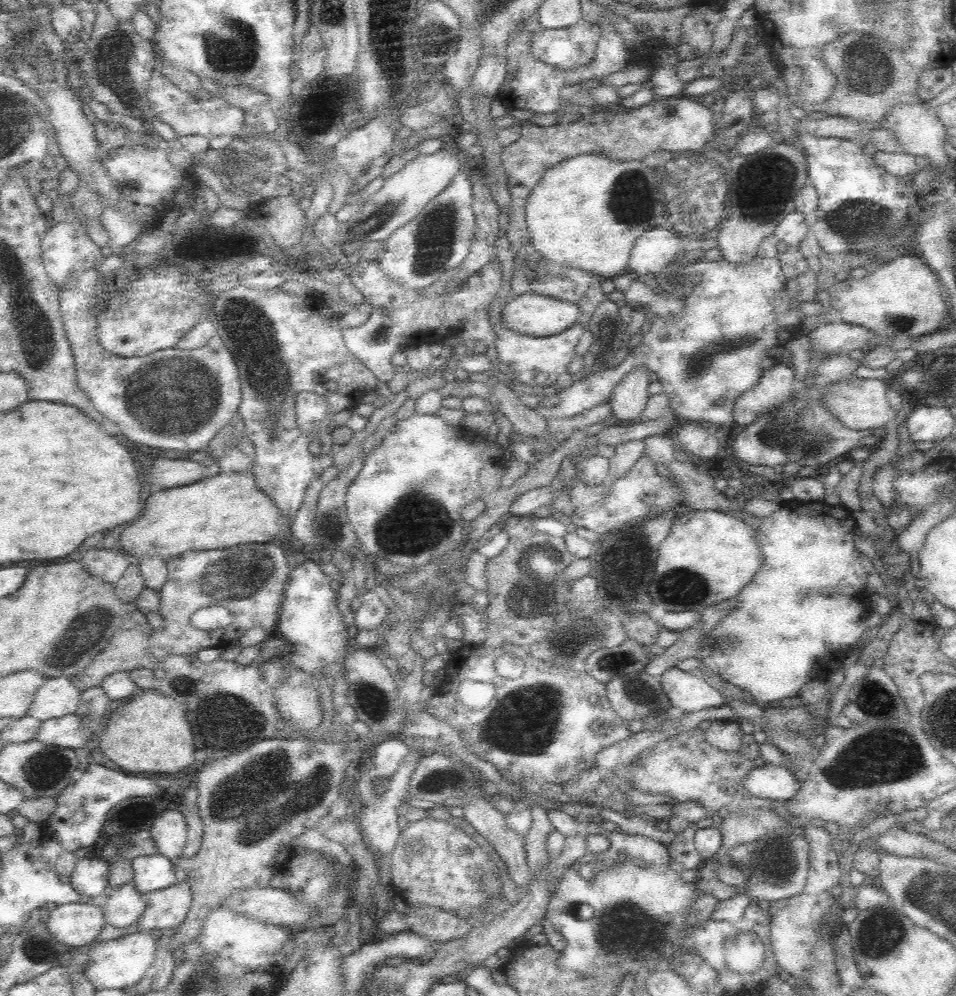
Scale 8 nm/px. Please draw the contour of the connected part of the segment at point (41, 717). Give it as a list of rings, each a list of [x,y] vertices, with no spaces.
[[[46,678],[34,694],[28,715],[42,722],[65,714],[74,714],[78,710],[80,694],[81,690],[69,678]]]

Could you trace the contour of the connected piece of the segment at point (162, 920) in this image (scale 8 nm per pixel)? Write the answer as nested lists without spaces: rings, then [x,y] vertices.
[[[187,880],[174,886],[148,893],[145,911],[137,920],[142,930],[178,928],[187,917],[192,900],[192,889]]]

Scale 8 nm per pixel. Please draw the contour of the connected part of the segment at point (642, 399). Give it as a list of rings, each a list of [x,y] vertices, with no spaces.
[[[638,367],[628,373],[612,390],[608,404],[612,414],[618,420],[626,420],[628,423],[638,422],[641,416],[645,416],[646,402],[650,394],[649,370],[646,367]]]

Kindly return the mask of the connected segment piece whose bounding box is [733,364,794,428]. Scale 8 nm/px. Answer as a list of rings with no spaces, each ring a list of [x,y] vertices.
[[[775,364],[765,369],[759,383],[736,399],[733,420],[736,428],[752,424],[763,412],[788,402],[793,396],[794,368]]]

